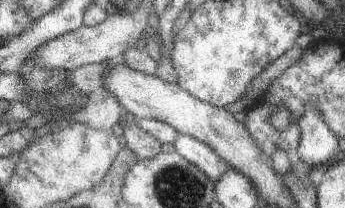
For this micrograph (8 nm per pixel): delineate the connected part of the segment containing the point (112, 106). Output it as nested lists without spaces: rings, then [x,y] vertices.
[[[97,88],[89,95],[86,107],[68,115],[71,123],[82,123],[95,130],[112,130],[119,122],[119,117],[124,108],[112,97],[106,89]]]

